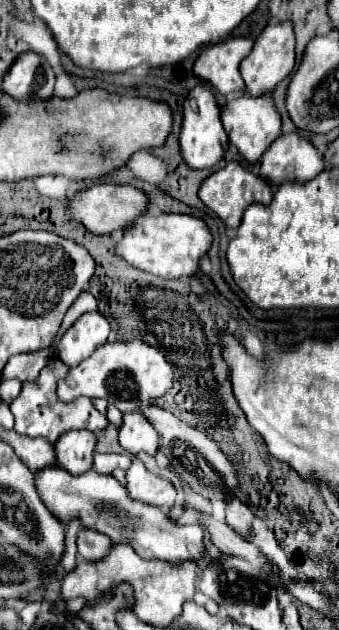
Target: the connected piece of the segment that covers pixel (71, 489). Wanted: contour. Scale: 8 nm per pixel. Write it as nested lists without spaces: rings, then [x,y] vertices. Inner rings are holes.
[[[47,467],[37,473],[35,483],[43,503],[55,517],[63,521],[79,517],[83,521],[83,527],[107,535],[113,543],[131,543],[131,547],[143,559],[165,559],[173,563],[193,561],[189,543],[201,543],[205,535],[197,525],[177,527],[159,507],[133,501],[131,497],[127,497],[125,487],[111,475],[97,475],[95,471],[69,475],[59,467]]]

